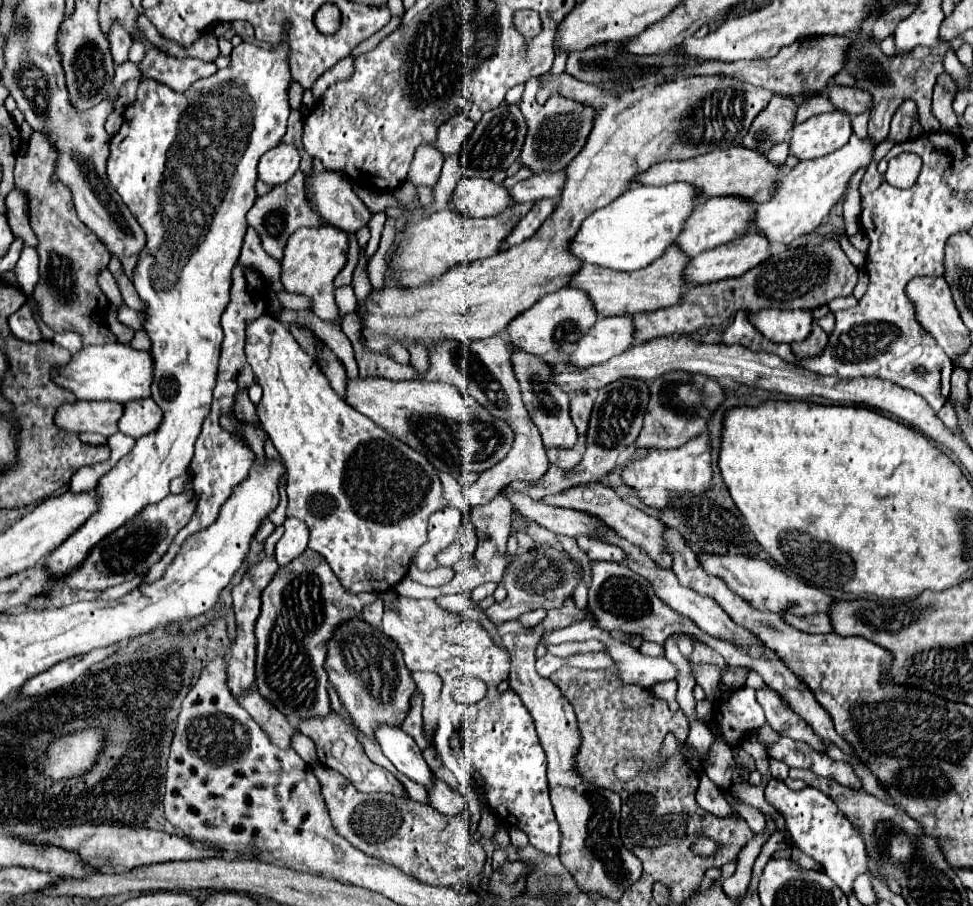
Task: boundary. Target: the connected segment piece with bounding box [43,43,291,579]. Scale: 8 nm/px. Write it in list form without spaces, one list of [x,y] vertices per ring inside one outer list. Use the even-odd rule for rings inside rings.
[[[243,43],[233,47],[231,65],[227,69],[219,69],[215,75],[195,81],[185,93],[173,93],[163,83],[141,79],[137,103],[125,109],[125,121],[119,133],[111,139],[107,177],[147,235],[147,243],[139,253],[139,263],[133,271],[133,283],[139,297],[147,303],[145,313],[149,319],[145,323],[145,331],[151,337],[151,355],[155,359],[151,397],[163,411],[163,423],[155,433],[139,439],[133,451],[127,457],[121,457],[119,463],[99,479],[95,489],[99,509],[55,551],[43,557],[43,569],[51,579],[63,579],[75,571],[75,567],[87,559],[91,547],[111,535],[111,531],[123,527],[123,523],[139,515],[147,505],[167,497],[169,481],[189,471],[193,445],[211,409],[223,343],[221,315],[229,303],[231,271],[239,261],[247,231],[245,215],[257,199],[257,163],[261,155],[279,145],[285,135],[289,117],[289,83],[287,45],[263,51],[257,45]]]

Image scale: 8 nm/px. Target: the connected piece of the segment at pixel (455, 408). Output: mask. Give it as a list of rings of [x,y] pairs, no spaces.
[[[359,377],[351,379],[347,385],[347,403],[359,413],[367,415],[387,433],[425,455],[435,469],[447,473],[463,473],[471,469],[475,473],[483,473],[495,463],[503,461],[515,441],[509,423],[495,419],[489,411],[479,407],[475,399],[471,401],[471,397],[459,395],[459,391],[447,383]]]

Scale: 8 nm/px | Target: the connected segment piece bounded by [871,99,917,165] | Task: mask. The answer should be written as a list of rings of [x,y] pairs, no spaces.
[[[906,99],[905,103],[897,109],[897,113],[893,115],[889,135],[883,139],[883,143],[877,145],[877,151],[875,151],[875,157],[873,157],[871,165],[877,165],[895,143],[901,143],[901,141],[909,139],[909,133],[911,133],[911,127],[913,127],[915,119],[917,119],[917,107],[915,107],[913,100]]]

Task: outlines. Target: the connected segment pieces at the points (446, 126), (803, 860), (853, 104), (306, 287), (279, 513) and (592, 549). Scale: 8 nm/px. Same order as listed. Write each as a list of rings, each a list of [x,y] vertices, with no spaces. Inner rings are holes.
[[[455,115],[451,117],[447,123],[443,123],[439,127],[437,133],[437,151],[447,155],[457,155],[461,151],[461,145],[467,141],[467,137],[471,135],[475,123],[471,119],[467,119],[465,115]]]
[[[793,847],[793,861],[797,861],[801,867],[805,867],[805,869],[819,869],[819,863],[817,861],[813,861],[811,857],[807,857],[805,853],[801,853],[799,849],[795,849]]]
[[[827,85],[827,99],[837,107],[847,111],[849,115],[859,115],[871,107],[871,95],[859,91],[857,87],[841,87],[841,85]]]
[[[329,223],[319,227],[303,227],[291,235],[285,247],[285,257],[281,261],[281,281],[291,293],[303,293],[313,299],[313,313],[323,321],[339,321],[339,307],[333,297],[333,279],[345,267],[347,257],[347,233]]]
[[[281,479],[281,487],[279,487],[279,505],[277,509],[273,511],[273,515],[269,515],[269,519],[275,523],[275,525],[281,525],[285,519],[287,519],[287,495],[285,495],[285,479]]]
[[[577,537],[579,547],[589,555],[593,563],[597,561],[611,561],[611,563],[627,563],[627,553],[619,551],[615,545],[607,545],[603,541],[591,539],[591,537]]]

